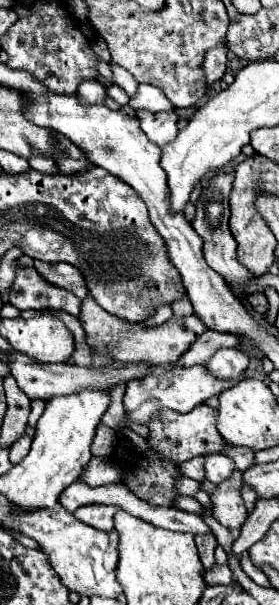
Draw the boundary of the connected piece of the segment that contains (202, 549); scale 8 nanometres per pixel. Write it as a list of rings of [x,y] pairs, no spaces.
[[[206,533],[206,535],[196,535],[196,547],[198,547],[198,553],[200,553],[200,561],[204,565],[204,569],[210,569],[216,561],[214,561],[214,549],[216,549],[216,539],[212,533]]]

